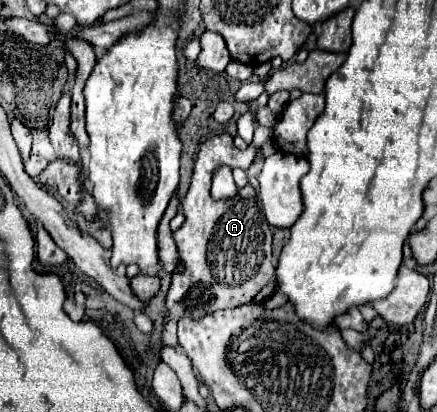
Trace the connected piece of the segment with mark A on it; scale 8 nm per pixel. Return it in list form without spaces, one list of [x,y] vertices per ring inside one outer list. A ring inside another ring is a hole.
[[[258,125],[254,130],[254,140],[247,150],[239,150],[233,144],[233,136],[223,132],[217,134],[209,140],[205,140],[197,152],[197,160],[195,160],[195,170],[193,170],[193,178],[191,178],[191,186],[187,196],[183,198],[183,214],[185,214],[185,222],[183,226],[175,232],[175,242],[179,248],[179,256],[181,262],[185,264],[183,272],[177,272],[171,278],[171,288],[167,294],[167,308],[169,308],[169,320],[165,324],[165,332],[163,332],[163,344],[167,346],[177,346],[177,320],[183,316],[195,318],[199,320],[203,314],[211,314],[215,310],[223,310],[223,308],[235,308],[241,304],[251,304],[251,302],[261,302],[265,298],[269,298],[275,290],[275,268],[277,264],[273,262],[273,254],[271,254],[271,228],[265,220],[265,214],[261,212],[261,200],[255,192],[255,188],[251,184],[247,184],[245,188],[239,188],[235,198],[227,198],[227,200],[213,200],[211,198],[211,178],[213,172],[219,166],[229,166],[231,170],[241,168],[247,170],[253,162],[256,146],[262,146],[265,142],[272,139],[272,129]]]

